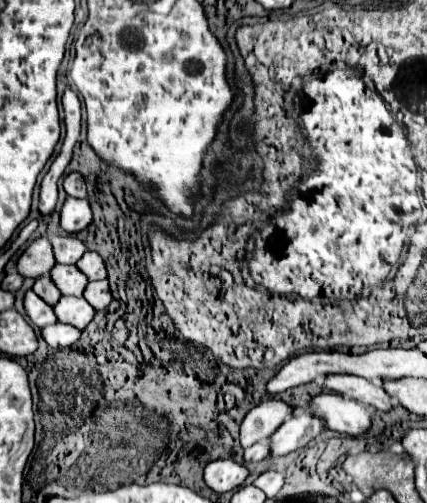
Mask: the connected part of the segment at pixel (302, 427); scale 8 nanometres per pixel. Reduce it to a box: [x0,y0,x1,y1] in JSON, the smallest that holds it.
[269,413,323,457]

